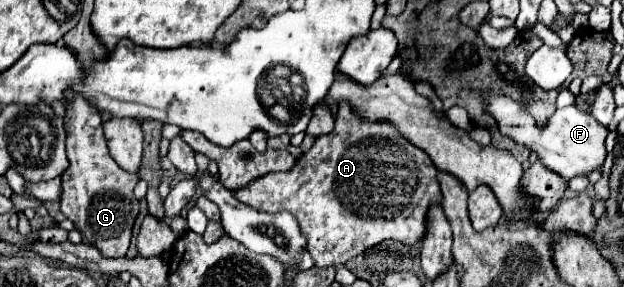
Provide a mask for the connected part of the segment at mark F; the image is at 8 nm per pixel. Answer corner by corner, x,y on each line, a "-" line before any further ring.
482,93
482,99
486,101
488,115
498,123
498,129
514,139
516,143
524,145
532,153
538,155
542,165
558,175
562,179
572,179
576,175
588,175
592,169
600,167
606,159
606,135
608,129
598,123
590,113
582,113
576,109
576,105
556,109
550,119
546,119
544,125
538,125
536,119
528,113
524,105
520,105
516,99
510,99
508,95
498,93

